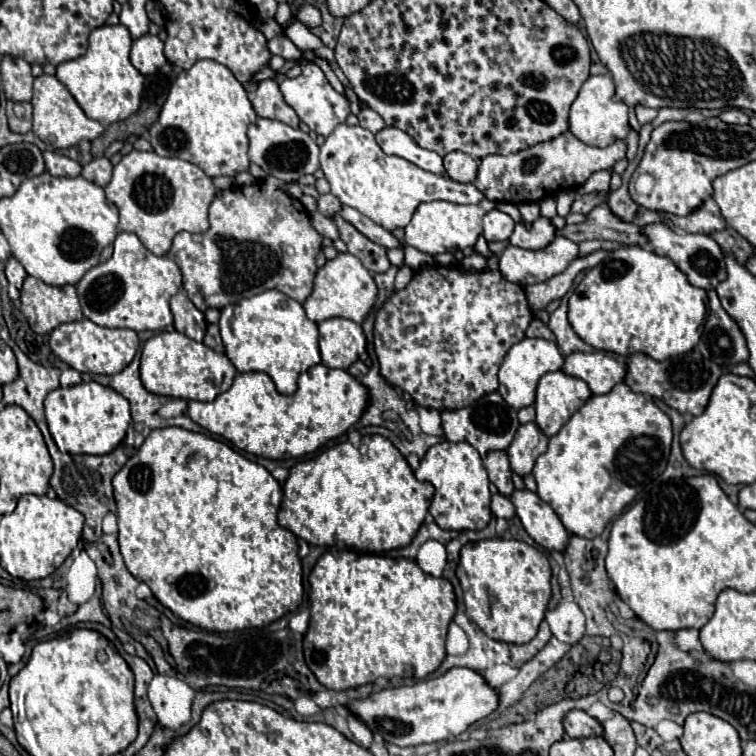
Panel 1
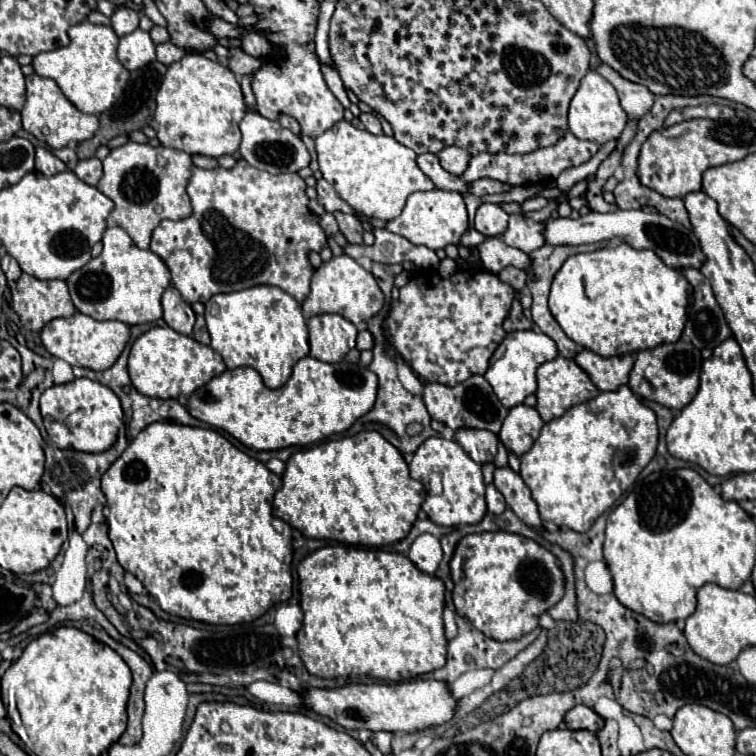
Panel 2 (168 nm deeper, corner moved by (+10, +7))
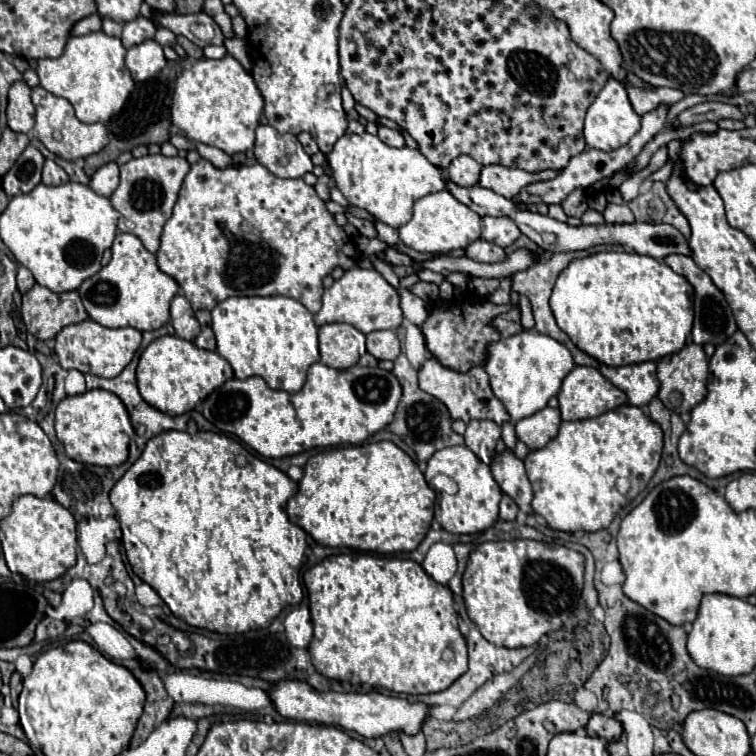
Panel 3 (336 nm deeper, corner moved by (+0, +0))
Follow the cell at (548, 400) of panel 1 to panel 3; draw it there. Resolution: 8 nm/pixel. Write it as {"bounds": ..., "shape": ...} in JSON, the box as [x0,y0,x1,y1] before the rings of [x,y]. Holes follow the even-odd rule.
{"bounds":[558,367,628,421],"shape":[[[574,367],[564,379],[558,393],[562,421],[592,419],[606,411],[618,409],[628,403],[622,389],[614,387],[594,367]]]}

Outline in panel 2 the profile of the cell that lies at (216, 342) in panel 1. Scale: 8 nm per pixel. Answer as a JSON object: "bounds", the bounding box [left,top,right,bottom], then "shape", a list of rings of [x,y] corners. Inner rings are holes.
{"bounds":[192,316,210,344],"shape":[[[198,316],[198,318],[196,318],[194,332],[192,332],[192,338],[194,338],[194,340],[198,340],[200,344],[210,344],[210,334],[208,334],[208,330],[206,330],[204,316]]]}

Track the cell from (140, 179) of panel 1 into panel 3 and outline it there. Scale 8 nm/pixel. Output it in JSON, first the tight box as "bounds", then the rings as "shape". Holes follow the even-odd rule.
{"bounds":[110,155,188,253],"shape":[[[146,155],[120,167],[120,185],[110,197],[112,207],[122,215],[118,227],[122,233],[136,235],[150,253],[156,253],[160,247],[162,227],[172,215],[172,207],[178,199],[178,191],[188,173],[188,167],[188,161],[182,157],[164,155]]]}

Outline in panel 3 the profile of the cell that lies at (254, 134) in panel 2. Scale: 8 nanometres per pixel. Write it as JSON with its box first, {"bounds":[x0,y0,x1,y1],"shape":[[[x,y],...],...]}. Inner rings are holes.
{"bounds":[254,125,314,179],"shape":[[[260,125],[256,129],[254,157],[270,173],[278,177],[288,177],[288,179],[302,177],[314,167],[296,135],[278,133],[270,125]]]}

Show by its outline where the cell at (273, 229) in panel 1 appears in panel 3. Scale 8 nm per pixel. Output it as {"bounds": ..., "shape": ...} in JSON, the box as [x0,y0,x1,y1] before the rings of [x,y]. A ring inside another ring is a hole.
{"bounds":[158,159,360,313],"shape":[[[200,159],[190,165],[160,241],[158,267],[176,279],[194,311],[214,309],[222,299],[234,295],[286,295],[300,301],[310,313],[318,313],[322,307],[322,279],[334,267],[346,271],[360,261],[356,245],[334,221],[314,187],[302,179],[278,179],[260,163],[218,169],[210,161]]]}

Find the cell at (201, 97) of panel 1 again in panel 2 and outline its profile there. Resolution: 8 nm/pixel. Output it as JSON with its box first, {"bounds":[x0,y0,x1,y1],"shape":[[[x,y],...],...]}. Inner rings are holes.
{"bounds":[156,54,246,158],"shape":[[[186,54],[168,66],[162,86],[156,94],[156,138],[162,146],[220,158],[234,154],[240,144],[240,120],[246,114],[246,102],[234,72],[202,54]]]}

